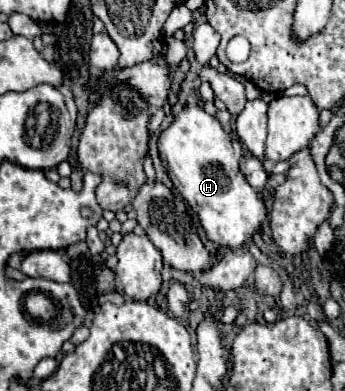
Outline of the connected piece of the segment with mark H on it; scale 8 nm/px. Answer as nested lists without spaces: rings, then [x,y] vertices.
[[[196,104],[184,106],[174,116],[172,124],[160,134],[158,152],[164,170],[188,206],[196,212],[210,242],[240,248],[240,244],[260,230],[260,224],[266,220],[266,206],[260,200],[260,192],[240,174],[238,166],[242,160],[242,146],[214,116],[206,114]]]

